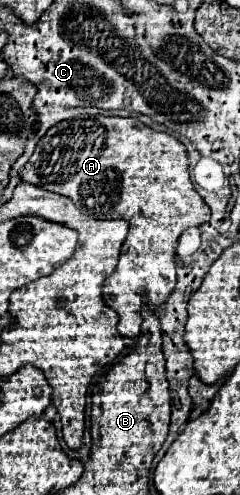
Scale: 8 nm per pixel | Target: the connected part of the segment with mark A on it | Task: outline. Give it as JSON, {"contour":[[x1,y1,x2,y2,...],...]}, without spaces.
{"contour":[[82,115,82,117,76,117,72,121,62,121,54,127,50,127,46,131,46,135,38,141,36,145,36,151,32,153,30,161,24,165,24,169,20,171,20,177,22,181,30,183,30,185,36,185,36,187,44,187,52,193,58,193,58,195,64,195,68,199,74,201,74,205,82,211,82,213,88,213,92,215,94,219,124,219,130,223,130,229,128,229,128,237,124,241,124,247,120,251,120,261,114,269,114,275,110,275,106,281,104,281,104,287,102,287,102,299,108,307,112,307,118,315,120,315,120,323,118,323,118,333,124,335,124,337,138,337,140,333,140,325,142,325,142,303,144,299,148,299,154,307,162,305,164,299,172,293,174,285,176,285,176,263,174,263,174,257,176,257,176,241,178,237,182,235,182,231,186,231,188,227,200,227,204,223,208,223,210,219,210,207,202,201,202,197,194,191,194,185,190,181,190,175,188,175,188,157,186,157,186,147,172,135,168,133,160,133,160,131,154,131,150,127,146,127,142,121,138,119,132,119,132,117,110,117,110,115]]}

